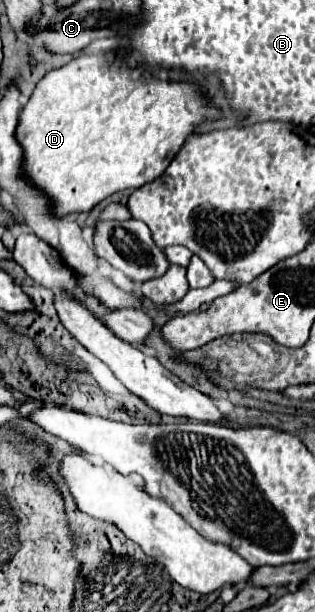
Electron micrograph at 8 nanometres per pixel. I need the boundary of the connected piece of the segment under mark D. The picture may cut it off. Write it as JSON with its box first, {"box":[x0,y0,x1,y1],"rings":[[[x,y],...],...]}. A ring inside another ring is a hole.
{"box":[18,54,218,216],"rings":[[[94,54],[94,56],[80,56],[76,60],[72,60],[70,64],[48,72],[38,86],[34,88],[28,104],[22,108],[20,118],[18,118],[18,144],[22,144],[22,150],[26,152],[26,160],[22,160],[24,168],[26,168],[26,180],[30,180],[30,184],[34,184],[34,188],[42,188],[42,192],[46,192],[46,196],[50,196],[50,208],[54,208],[56,216],[70,216],[74,212],[90,212],[100,200],[104,200],[106,196],[118,192],[118,190],[126,190],[126,188],[140,188],[142,184],[148,184],[150,180],[156,180],[166,168],[168,162],[174,158],[174,154],[178,152],[178,148],[184,144],[186,136],[206,118],[214,118],[218,116],[216,110],[208,108],[204,104],[204,100],[200,98],[200,94],[196,92],[194,86],[186,84],[186,82],[162,82],[160,78],[152,78],[152,76],[142,76],[138,80],[130,78],[130,70],[122,72],[122,70],[112,70],[112,64],[116,62],[114,54]]]}

